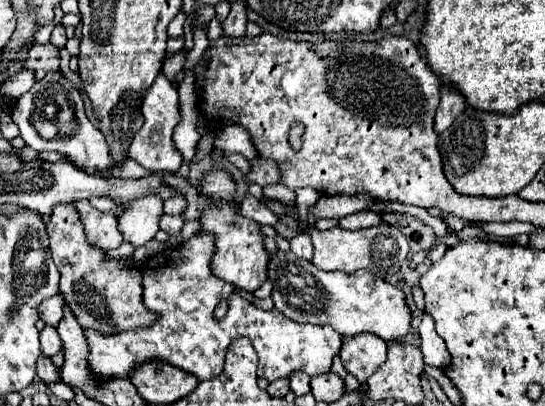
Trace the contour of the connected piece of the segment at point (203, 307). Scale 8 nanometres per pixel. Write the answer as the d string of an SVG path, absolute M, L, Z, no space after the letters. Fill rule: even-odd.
M200 232L178 248L166 248L162 254L150 258L148 268L142 266L142 302L156 314L154 324L128 332L112 332L108 336L84 330L90 348L88 370L92 370L96 380L104 382L112 380L112 376L130 378L130 370L150 360L162 360L194 374L198 380L210 380L222 372L224 352L234 336L250 338L260 360L258 376L268 382L286 378L294 370L302 370L308 376L330 370L334 356L340 354L342 336L332 326L298 324L282 316L278 310L266 312L236 296L234 288L212 272L212 254L216 252L214 242L216 236ZM222 298L228 298L228 312L218 320L214 308Z

